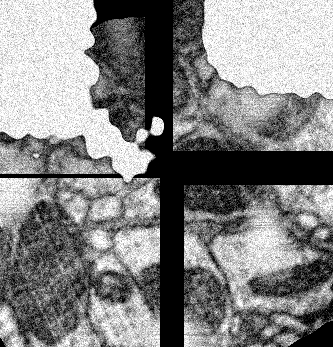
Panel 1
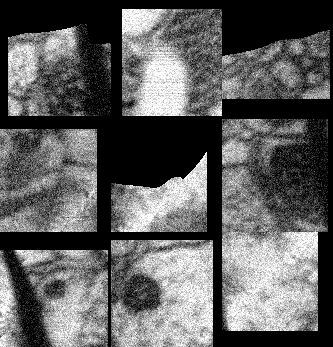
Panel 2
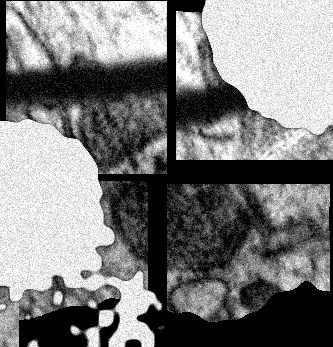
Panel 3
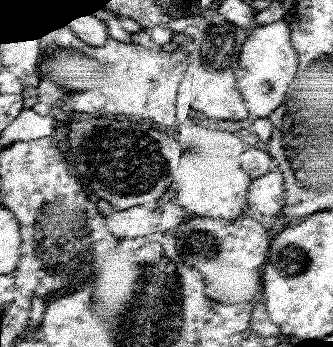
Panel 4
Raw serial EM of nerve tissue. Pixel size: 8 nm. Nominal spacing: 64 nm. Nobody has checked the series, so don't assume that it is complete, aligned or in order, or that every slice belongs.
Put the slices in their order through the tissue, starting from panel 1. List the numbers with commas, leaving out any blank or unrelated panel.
1, 3, 4, 2

